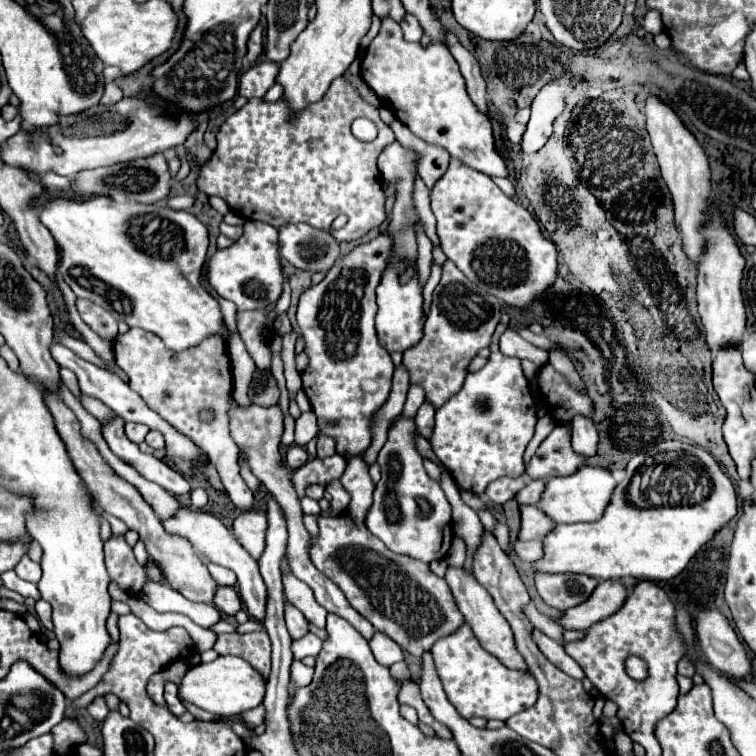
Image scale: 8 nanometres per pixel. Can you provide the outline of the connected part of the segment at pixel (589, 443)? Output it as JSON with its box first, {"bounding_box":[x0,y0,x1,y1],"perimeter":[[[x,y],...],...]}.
{"bounding_box":[572,416,598,458],"perimeter":[[[574,416],[572,420],[572,446],[576,454],[582,454],[584,458],[590,458],[596,454],[598,446],[598,432],[592,420],[584,416]]]}

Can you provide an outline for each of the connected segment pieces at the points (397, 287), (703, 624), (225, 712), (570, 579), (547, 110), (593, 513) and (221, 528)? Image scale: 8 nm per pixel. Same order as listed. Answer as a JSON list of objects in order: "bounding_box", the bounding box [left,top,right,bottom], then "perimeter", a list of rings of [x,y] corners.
[{"bounding_box":[376,264,422,352],"perimeter":[[[398,264],[386,266],[382,282],[376,290],[378,294],[378,316],[376,316],[376,332],[380,344],[388,352],[404,352],[420,342],[422,338],[422,288],[418,284],[418,276],[408,284],[400,284],[398,280]]]},{"bounding_box":[696,610,752,680],"perimeter":[[[702,610],[698,614],[696,634],[710,664],[734,680],[748,680],[752,666],[736,632],[718,610]]]},{"bounding_box":[180,656,266,718],"perimeter":[[[218,656],[210,664],[192,666],[186,672],[180,686],[180,696],[184,700],[192,702],[202,710],[208,710],[226,718],[236,718],[242,712],[260,706],[264,700],[264,694],[266,694],[266,678],[262,678],[262,674],[258,674],[258,670],[250,666],[250,662],[238,656]]]},{"bounding_box":[536,574,596,612],"perimeter":[[[536,574],[538,594],[548,606],[560,612],[582,604],[596,586],[596,578],[582,574]]]},{"bounding_box":[520,70,572,154],"perimeter":[[[564,70],[556,78],[556,84],[548,84],[538,92],[538,96],[532,104],[530,122],[528,122],[526,132],[522,136],[522,142],[520,142],[522,152],[530,154],[530,152],[540,150],[546,144],[546,140],[552,134],[552,122],[562,112],[564,98],[566,98],[570,88],[572,88],[570,74]]]},{"bounding_box":[536,464,618,524],"perimeter":[[[582,464],[578,468],[578,472],[574,472],[572,476],[560,476],[560,478],[548,480],[542,500],[536,506],[540,510],[544,510],[556,524],[560,524],[560,522],[566,522],[566,524],[568,522],[594,522],[594,520],[602,518],[606,506],[610,504],[616,484],[618,482],[612,478],[610,470],[606,470],[602,466]]]},{"bounding_box":[164,508,266,622],"perimeter":[[[180,508],[174,518],[164,520],[164,528],[170,534],[180,534],[180,536],[188,538],[192,542],[192,546],[196,548],[196,552],[204,554],[210,562],[220,564],[224,568],[230,568],[238,576],[240,598],[242,598],[248,614],[258,622],[262,622],[262,618],[266,618],[266,584],[262,582],[262,576],[258,572],[258,562],[238,544],[234,534],[218,518],[214,518],[212,514],[206,514],[202,510]]]}]

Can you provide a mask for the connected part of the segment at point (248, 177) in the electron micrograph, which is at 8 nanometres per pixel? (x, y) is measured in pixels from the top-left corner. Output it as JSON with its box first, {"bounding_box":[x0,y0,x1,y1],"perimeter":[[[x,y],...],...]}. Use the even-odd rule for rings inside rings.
{"bounding_box":[198,76,396,242],"perimeter":[[[344,76],[336,78],[330,84],[326,96],[320,102],[310,104],[306,110],[302,110],[294,122],[290,122],[286,108],[288,106],[284,106],[282,102],[266,104],[254,98],[248,100],[244,108],[228,116],[218,132],[216,152],[206,162],[206,166],[200,168],[198,188],[208,196],[224,198],[234,212],[252,220],[268,222],[276,228],[288,222],[306,222],[314,228],[330,228],[334,218],[344,214],[348,216],[346,226],[334,232],[334,238],[338,242],[358,240],[372,228],[378,228],[386,220],[384,216],[386,196],[380,186],[380,172],[376,168],[376,160],[380,150],[384,150],[384,146],[396,140],[394,132],[380,120],[378,108],[368,104]],[[360,116],[376,122],[378,126],[376,140],[360,142],[358,138],[352,136],[350,126]]]}

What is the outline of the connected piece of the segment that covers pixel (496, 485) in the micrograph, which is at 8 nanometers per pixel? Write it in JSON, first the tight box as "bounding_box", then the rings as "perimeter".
{"bounding_box":[486,478,526,504],"perimeter":[[[498,478],[498,480],[494,480],[494,482],[490,482],[490,486],[486,488],[486,496],[494,502],[494,504],[504,504],[504,502],[508,502],[508,500],[512,500],[516,494],[518,494],[518,490],[522,490],[522,486],[524,486],[526,482],[524,482],[524,478]]]}

